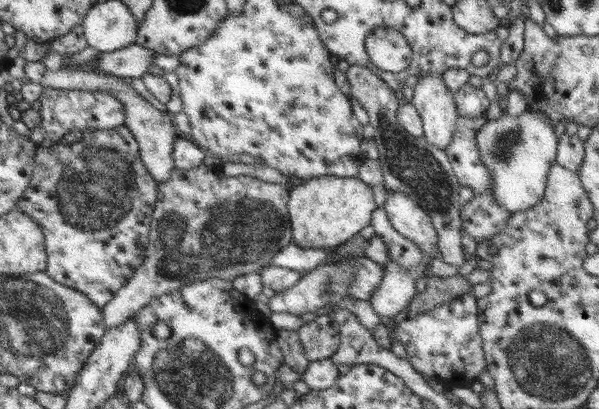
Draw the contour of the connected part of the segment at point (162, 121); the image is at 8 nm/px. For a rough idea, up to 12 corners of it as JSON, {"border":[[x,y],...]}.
{"border":[[25,62],[26,78],[63,90],[106,90],[125,105],[125,126],[159,185],[176,169],[180,135],[129,80],[43,62]]}

